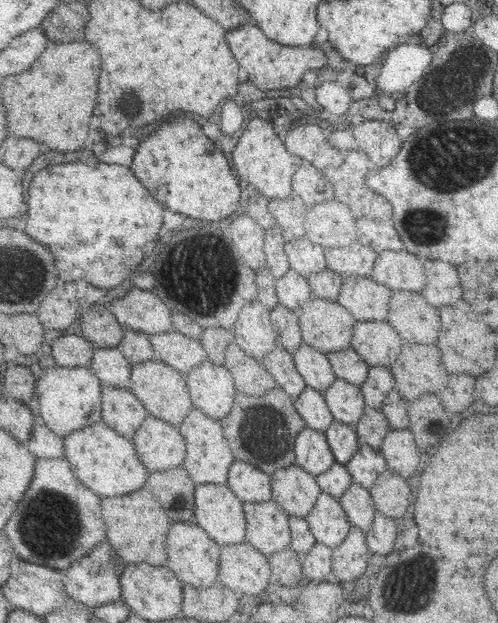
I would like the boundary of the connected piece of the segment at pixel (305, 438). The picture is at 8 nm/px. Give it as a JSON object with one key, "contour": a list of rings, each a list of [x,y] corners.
{"contour":[[[305,428],[297,435],[294,449],[294,463],[317,476],[327,471],[335,462],[325,433]]]}

